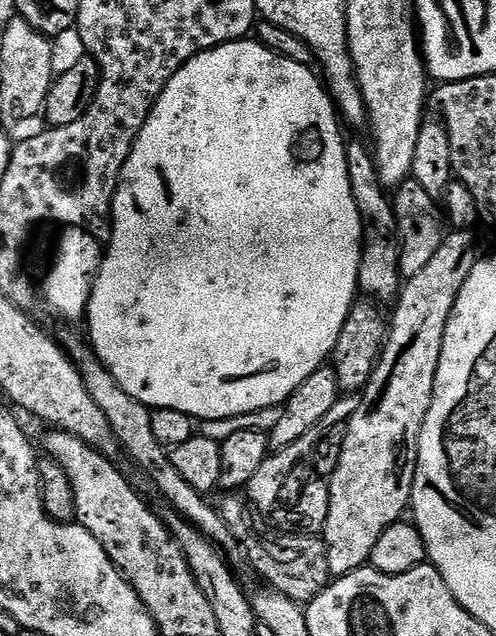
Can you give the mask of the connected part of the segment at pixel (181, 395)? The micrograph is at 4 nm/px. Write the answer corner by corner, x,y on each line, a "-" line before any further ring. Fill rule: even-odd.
254,38
211,48
194,56
173,74
169,86
165,86
153,106
151,117
135,139
123,173
119,175
115,201
111,204
111,234
91,286
85,325
91,331
90,347
101,363
127,393
152,410
177,410
202,422
277,408
286,405
297,386
331,359
341,326
345,326
345,318
357,300
365,216
359,211
355,191
351,189
347,144
339,129
341,120
335,101
324,81
311,71
308,65
279,56

